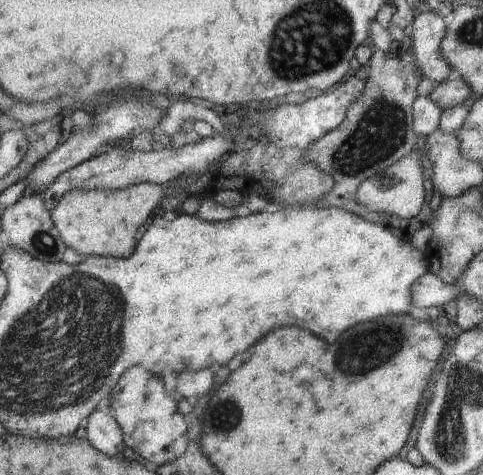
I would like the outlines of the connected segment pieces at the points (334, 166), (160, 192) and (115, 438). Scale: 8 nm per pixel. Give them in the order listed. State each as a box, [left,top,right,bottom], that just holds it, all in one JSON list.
[[303,34,432,232],[52,182,165,258],[84,408,125,456]]

